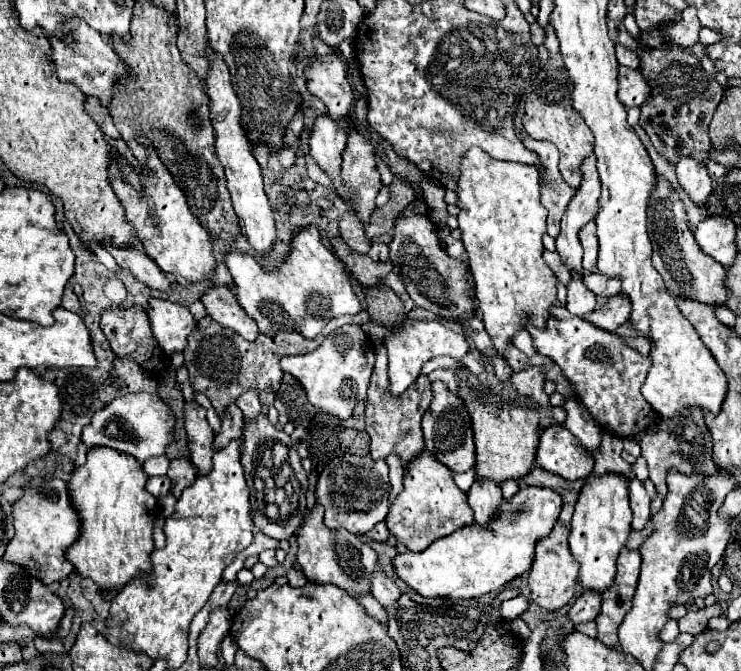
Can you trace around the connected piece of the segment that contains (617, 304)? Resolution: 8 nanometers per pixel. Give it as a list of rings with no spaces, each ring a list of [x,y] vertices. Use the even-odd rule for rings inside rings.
[[[617,295],[617,297],[611,297],[599,311],[583,315],[583,319],[599,329],[615,331],[629,319],[629,311],[631,311],[631,303],[625,301],[623,295],[621,297]]]

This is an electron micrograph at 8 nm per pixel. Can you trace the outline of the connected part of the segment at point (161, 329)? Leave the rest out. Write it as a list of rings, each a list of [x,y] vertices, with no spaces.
[[[149,299],[149,321],[153,335],[167,355],[183,351],[189,333],[195,329],[195,319],[185,305],[165,299]]]

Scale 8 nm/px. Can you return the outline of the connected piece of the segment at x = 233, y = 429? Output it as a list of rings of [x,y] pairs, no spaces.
[[[233,403],[233,405],[229,405],[229,409],[225,409],[225,417],[221,419],[221,429],[215,433],[213,447],[221,449],[231,439],[239,439],[241,441],[241,437],[243,437],[243,413]]]

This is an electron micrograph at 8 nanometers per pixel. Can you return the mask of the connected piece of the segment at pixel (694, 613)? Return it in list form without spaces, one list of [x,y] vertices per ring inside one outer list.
[[[715,603],[713,607],[703,607],[703,609],[689,609],[687,615],[683,619],[679,619],[679,631],[681,633],[689,633],[689,635],[697,635],[699,631],[707,629],[707,621],[711,617],[721,617],[723,609],[719,607],[719,603]]]

